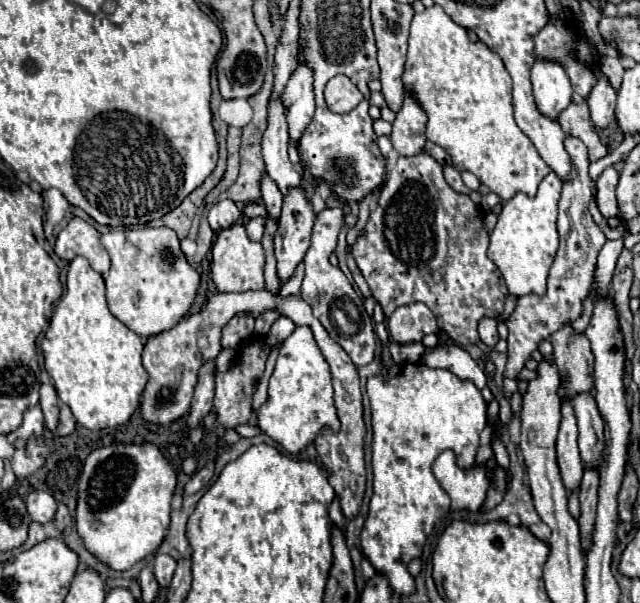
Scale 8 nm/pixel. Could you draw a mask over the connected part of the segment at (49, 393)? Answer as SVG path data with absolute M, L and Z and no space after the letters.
M43 384L41 386L41 408L45 414L45 426L55 432L57 428L57 418L59 418L59 406L57 406L57 392L53 384Z

